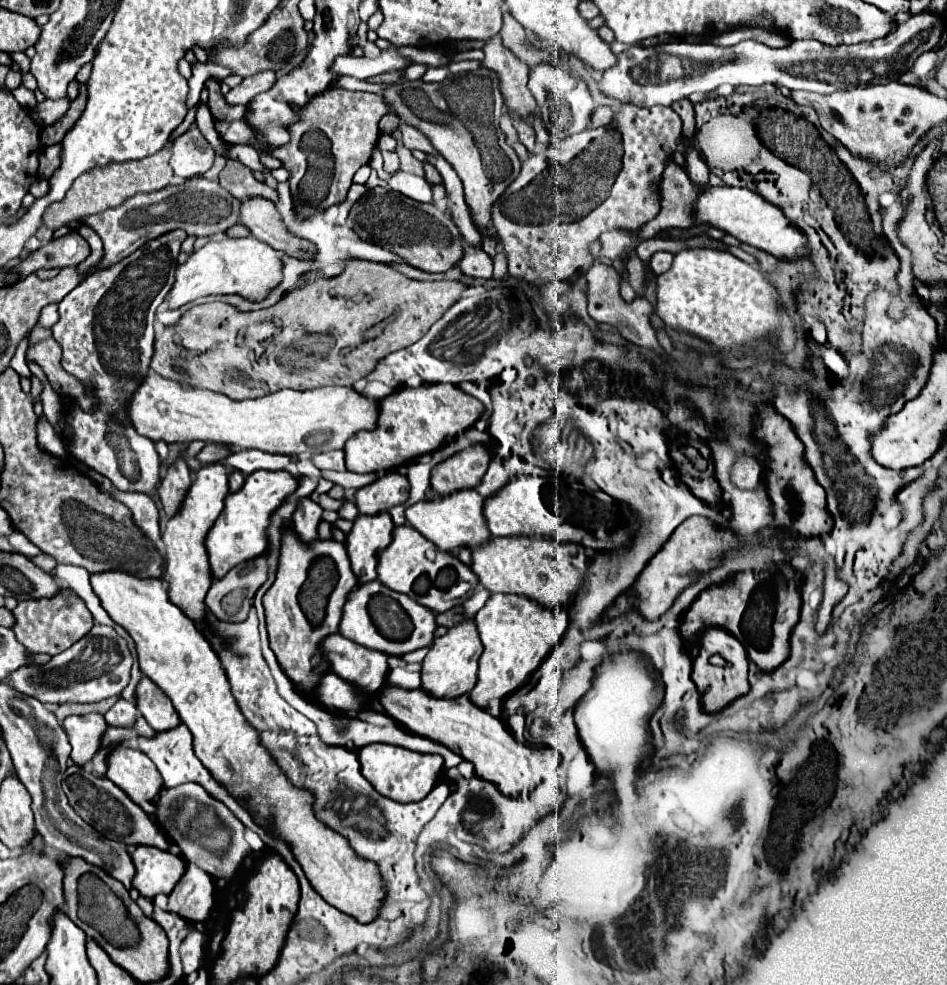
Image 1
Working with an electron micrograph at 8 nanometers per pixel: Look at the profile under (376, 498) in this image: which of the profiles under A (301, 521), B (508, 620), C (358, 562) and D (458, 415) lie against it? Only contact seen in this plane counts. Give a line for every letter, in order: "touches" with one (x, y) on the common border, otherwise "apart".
A: apart
B: apart
C: touches (375, 513)
D: touches (388, 470)

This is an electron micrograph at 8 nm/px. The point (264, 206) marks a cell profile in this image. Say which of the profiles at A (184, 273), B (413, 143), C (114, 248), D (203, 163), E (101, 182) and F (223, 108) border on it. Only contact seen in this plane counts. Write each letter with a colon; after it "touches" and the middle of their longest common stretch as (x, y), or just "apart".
A: touches (265, 242)
B: apart
C: touches (239, 211)
D: apart
E: apart
F: apart

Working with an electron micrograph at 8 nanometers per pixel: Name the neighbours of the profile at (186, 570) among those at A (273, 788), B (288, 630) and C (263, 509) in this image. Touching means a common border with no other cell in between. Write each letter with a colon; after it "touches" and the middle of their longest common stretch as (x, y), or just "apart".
A: touches (179, 607)
B: apart
C: touches (206, 536)

